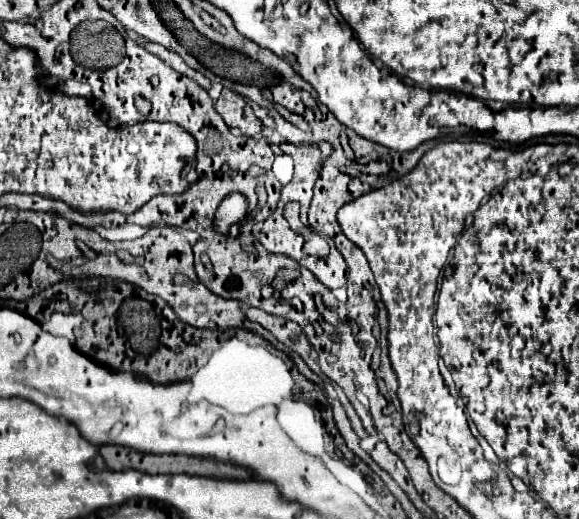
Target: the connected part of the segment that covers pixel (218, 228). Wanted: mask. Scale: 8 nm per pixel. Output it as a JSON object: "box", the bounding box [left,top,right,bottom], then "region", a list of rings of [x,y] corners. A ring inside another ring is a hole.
{"box":[215,192,247,234],"region":[[[233,192],[219,205],[215,212],[215,232],[229,234],[229,228],[233,224],[241,224],[247,216],[247,198],[241,192]]]}

